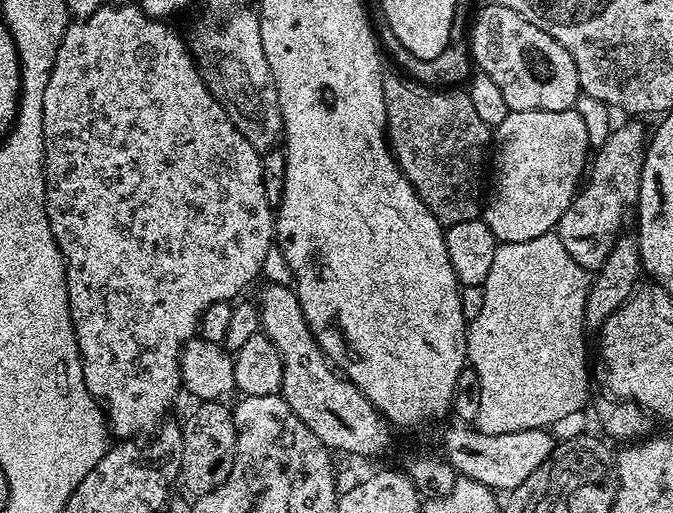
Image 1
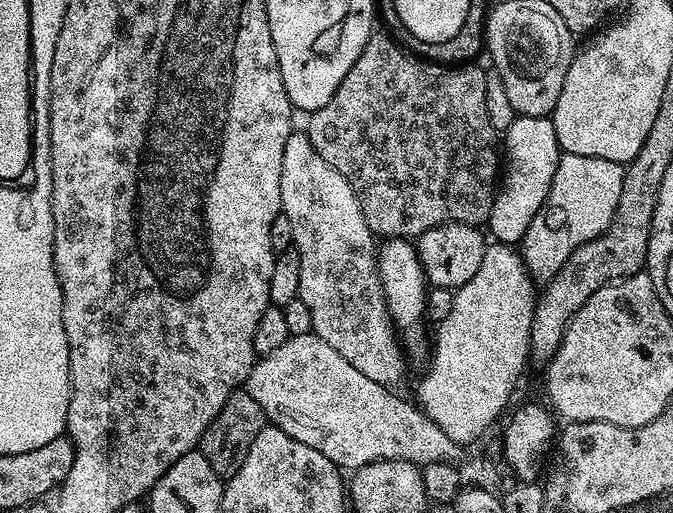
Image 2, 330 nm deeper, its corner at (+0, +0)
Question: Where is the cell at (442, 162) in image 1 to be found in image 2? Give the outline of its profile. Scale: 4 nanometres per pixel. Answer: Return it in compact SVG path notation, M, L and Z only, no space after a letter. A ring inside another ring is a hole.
M373 31L372 37L362 46L362 54L354 66L342 78L338 90L334 90L334 98L326 102L316 112L307 117L306 131L314 150L350 182L358 202L362 206L362 214L366 218L366 226L380 238L418 238L426 230L439 224L475 224L484 226L488 223L488 215L496 197L498 187L498 134L494 126L490 126L490 118L486 114L486 72L475 68L472 62L459 66L433 64L431 60L423 59L411 51L403 52L386 33Z

